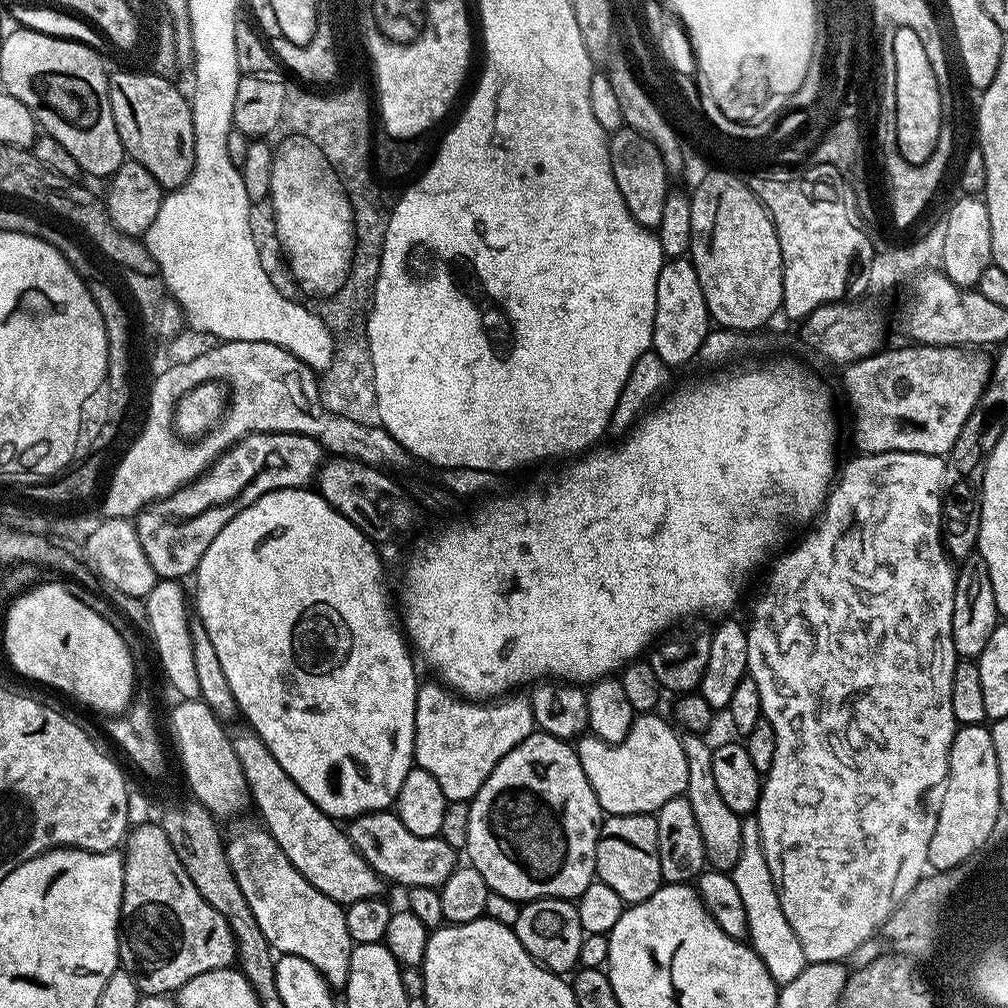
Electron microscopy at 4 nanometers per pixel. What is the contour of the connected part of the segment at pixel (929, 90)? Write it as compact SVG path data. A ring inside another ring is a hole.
M897 27L893 31L893 54L897 75L896 108L900 112L900 148L904 148L908 160L928 160L930 154L934 154L936 124L940 124L940 116L944 113L938 98L938 81L934 79L930 58L926 58L926 50L914 30Z

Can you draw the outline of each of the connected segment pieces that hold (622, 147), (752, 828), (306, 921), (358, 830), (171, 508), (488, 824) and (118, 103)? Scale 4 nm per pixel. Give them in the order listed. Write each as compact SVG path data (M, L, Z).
M621 130L611 133L608 141L608 153L610 154L610 166L614 170L614 182L618 182L618 190L634 218L644 228L656 229L662 222L662 210L666 207L666 198L670 191L670 173L664 165L664 156L645 136L631 130Z
M755 818L745 819L742 823L742 852L738 854L738 862L734 862L734 866L730 869L730 875L739 897L742 898L743 909L746 910L747 943L758 954L758 958L762 958L766 970L770 970L777 985L783 986L786 982L794 982L794 978L802 974L806 963L802 954L802 942L798 942L798 934L794 934L790 922L786 922L786 914L782 914L782 902L778 902L778 890L770 874L770 866L766 866L766 854L762 850L762 838Z
M240 824L232 833L227 833L228 861L266 934L269 944L277 953L306 958L322 978L334 990L342 990L350 974L350 954L354 947L350 930L346 930L344 908L335 904L322 890L318 890L282 854L282 846L274 842L267 828L247 828Z
M385 810L382 812L370 812L366 815L358 816L349 821L346 828L348 839L357 850L367 860L367 864L379 873L388 882L394 881L402 884L404 888L417 888L426 886L427 888L439 889L446 882L446 878L458 867L457 849L450 846L444 839L437 836L420 836L410 832L401 822L400 817L393 811Z
M255 432L252 436L237 440L198 479L166 498L155 500L135 517L136 533L157 577L178 581L183 581L184 576L191 577L202 562L202 554L210 550L210 542L214 542L214 538L222 534L222 526L226 526L230 518L246 510L246 506L258 502L262 494L270 494L283 488L309 487L319 477L320 467L324 465L325 459L324 448L314 437L303 436L297 432Z
M534 730L494 766L490 778L468 804L470 834L466 855L486 878L489 889L517 902L579 898L596 876L596 843L600 837L600 803L582 770L576 749L567 740Z
M151 70L145 72L112 72L108 77L110 110L114 114L114 126L122 142L127 159L138 162L154 174L161 188L171 190L181 188L188 181L194 166L194 122L192 106L187 95L176 89L171 80L158 77Z

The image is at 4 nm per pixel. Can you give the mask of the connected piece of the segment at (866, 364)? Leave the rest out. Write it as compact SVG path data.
M916 344L912 348L896 348L893 352L881 350L873 356L847 365L844 372L844 392L848 395L848 408L852 411L852 440L860 454L873 452L913 452L947 457L966 418L982 398L988 384L989 357L975 356L975 351L963 347L936 348L933 344Z

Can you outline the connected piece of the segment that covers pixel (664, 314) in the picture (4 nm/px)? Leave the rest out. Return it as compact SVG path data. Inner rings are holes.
M665 259L662 270L658 274L651 351L656 352L666 366L684 364L687 360L695 361L700 355L700 347L704 345L709 331L710 317L706 298L702 298L702 286L698 282L698 274L694 270L691 259Z

